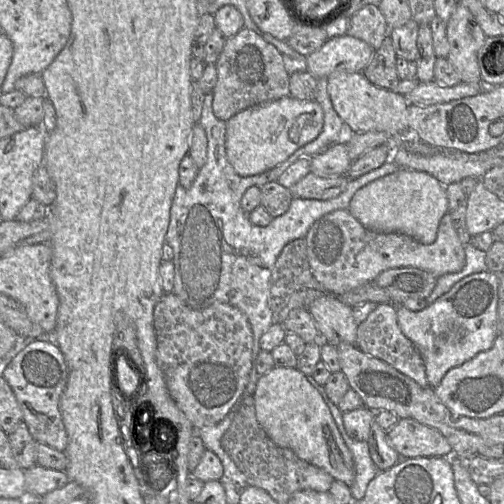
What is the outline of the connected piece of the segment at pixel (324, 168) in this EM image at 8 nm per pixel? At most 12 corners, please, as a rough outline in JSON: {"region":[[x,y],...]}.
{"region":[[337,142],[310,158],[322,177],[344,175],[352,162]]}

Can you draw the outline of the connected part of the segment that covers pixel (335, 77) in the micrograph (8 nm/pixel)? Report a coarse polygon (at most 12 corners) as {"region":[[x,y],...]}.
{"region":[[362,72],[327,77],[351,132],[409,133],[406,96]]}

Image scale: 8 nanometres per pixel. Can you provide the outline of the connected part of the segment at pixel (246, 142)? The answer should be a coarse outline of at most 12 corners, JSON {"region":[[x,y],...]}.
{"region":[[285,96],[226,121],[243,177],[285,161],[322,131],[315,100]]}

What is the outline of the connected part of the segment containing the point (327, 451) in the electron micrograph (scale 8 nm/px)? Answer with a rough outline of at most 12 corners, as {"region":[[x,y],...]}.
{"region":[[297,367],[259,376],[254,406],[276,445],[352,486],[352,453]]}

